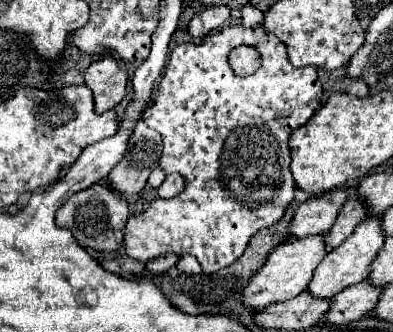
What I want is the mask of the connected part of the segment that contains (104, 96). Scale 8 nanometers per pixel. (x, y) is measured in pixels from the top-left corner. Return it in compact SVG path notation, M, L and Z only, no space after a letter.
M105 55L87 67L85 85L93 91L95 111L105 113L125 97L127 71L119 67L113 55Z

